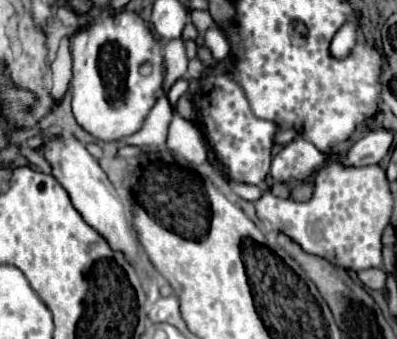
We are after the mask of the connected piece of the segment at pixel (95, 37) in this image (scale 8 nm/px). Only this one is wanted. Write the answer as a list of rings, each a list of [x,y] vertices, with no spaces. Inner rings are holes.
[[[118,11],[112,21],[98,21],[90,31],[78,31],[72,35],[72,59],[74,59],[74,77],[72,77],[72,109],[78,125],[94,135],[100,141],[118,141],[136,133],[148,111],[154,107],[156,99],[164,93],[164,59],[162,47],[152,37],[152,31],[144,21],[132,11]],[[142,65],[150,65],[150,73],[142,75]]]

